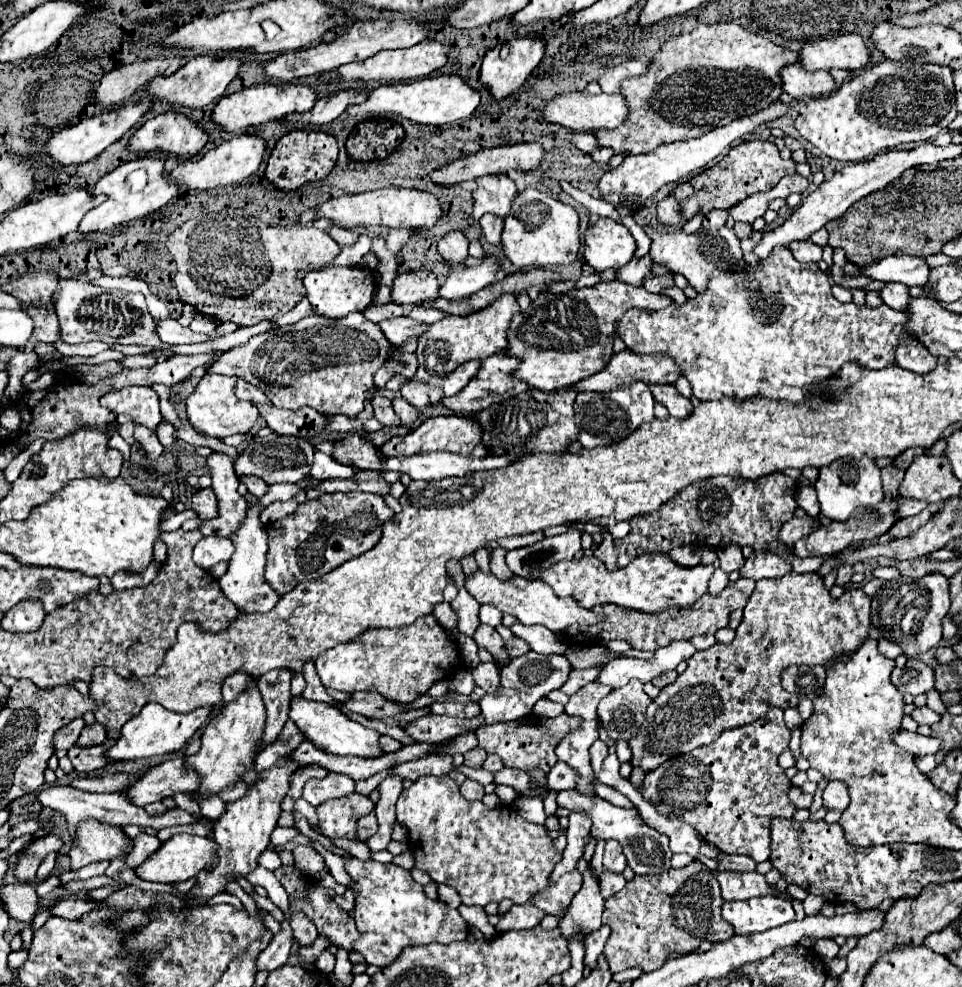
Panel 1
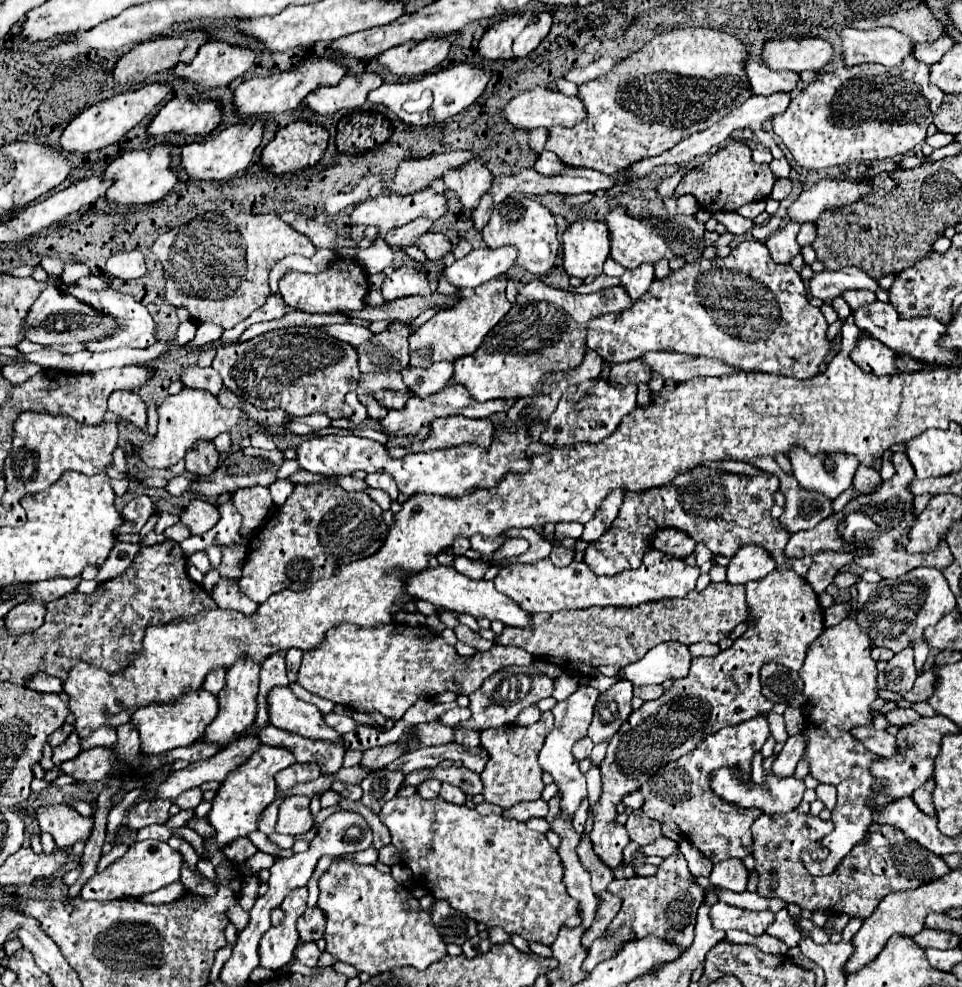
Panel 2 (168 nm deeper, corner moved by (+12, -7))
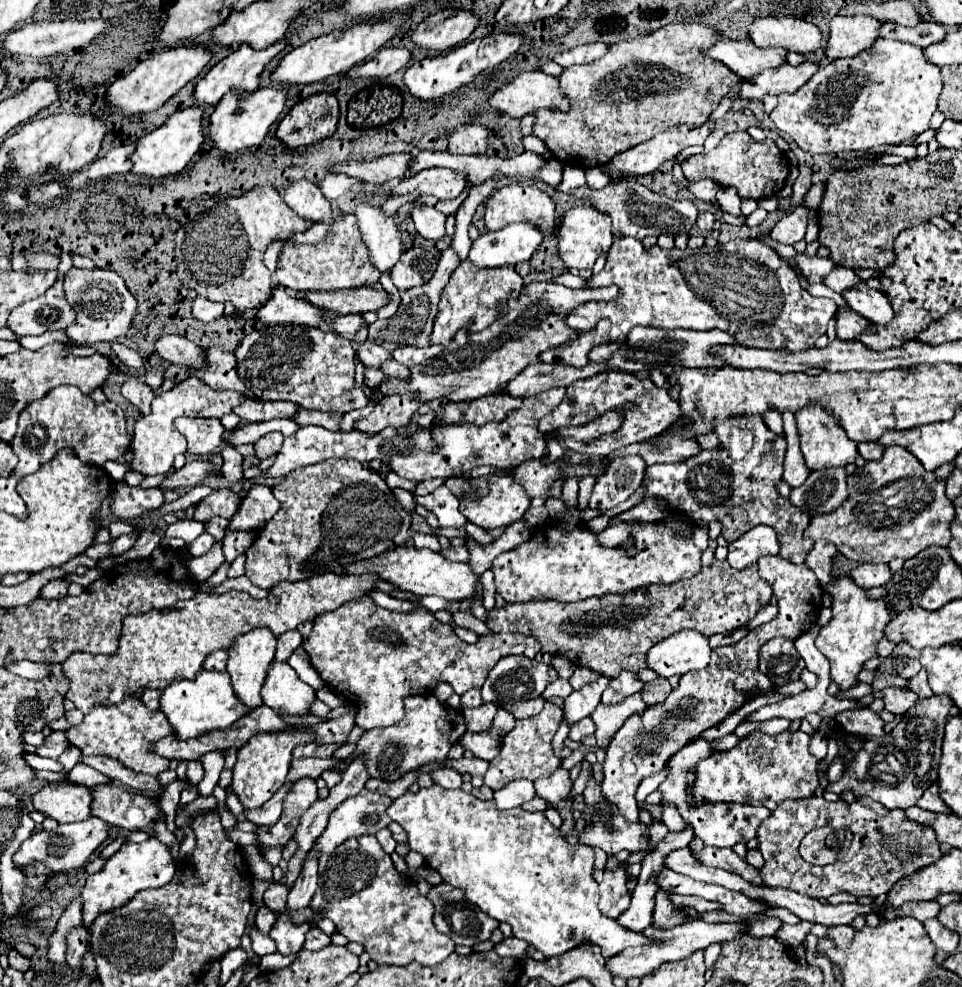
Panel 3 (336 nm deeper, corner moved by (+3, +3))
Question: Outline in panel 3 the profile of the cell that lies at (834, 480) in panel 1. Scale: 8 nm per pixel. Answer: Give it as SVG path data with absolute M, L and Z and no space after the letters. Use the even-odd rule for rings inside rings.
M805 406L805 410L795 414L795 418L799 428L799 438L801 438L801 452L805 456L809 470L821 470L827 466L845 466L855 462L855 458L859 456L857 444L847 438L841 426L837 426L837 418L833 418L829 410L821 410L821 406Z

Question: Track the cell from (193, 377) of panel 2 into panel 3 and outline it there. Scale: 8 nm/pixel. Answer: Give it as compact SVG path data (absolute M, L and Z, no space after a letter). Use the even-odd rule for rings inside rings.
M163 334L163 336L157 336L155 340L155 352L175 364L175 366L181 366L183 370L201 370L205 368L205 356L203 356L203 350L193 344L191 340L183 338L183 336L171 336L171 334Z

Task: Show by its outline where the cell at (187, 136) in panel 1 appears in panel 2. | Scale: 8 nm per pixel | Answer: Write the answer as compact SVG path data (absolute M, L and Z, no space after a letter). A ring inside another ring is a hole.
M174 96L148 124L146 136L160 138L166 134L208 136L220 122L220 108L216 102L190 102L184 96Z

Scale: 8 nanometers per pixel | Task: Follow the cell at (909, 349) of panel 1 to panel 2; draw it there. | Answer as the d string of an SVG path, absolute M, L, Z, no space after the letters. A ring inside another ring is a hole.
M876 338L858 340L856 348L852 350L852 360L860 364L860 368L876 376L900 374L896 372L896 356L896 352L892 352L886 344L880 344L880 340Z

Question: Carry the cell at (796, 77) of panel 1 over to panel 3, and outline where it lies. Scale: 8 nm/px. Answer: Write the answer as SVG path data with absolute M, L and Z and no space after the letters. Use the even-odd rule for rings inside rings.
M719 38L705 54L713 60L723 62L731 72L747 80L765 68L775 68L785 64L787 50L781 48L759 48L751 40L729 40Z

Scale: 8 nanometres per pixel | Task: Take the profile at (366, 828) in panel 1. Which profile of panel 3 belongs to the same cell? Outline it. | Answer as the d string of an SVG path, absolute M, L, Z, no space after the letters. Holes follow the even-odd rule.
M365 788L357 796L347 798L345 802L341 802L341 806L337 806L333 810L333 814L329 816L329 824L327 824L325 832L317 838L319 854L331 854L335 850L335 846L345 842L347 838L359 838L361 834L377 834L381 828L389 826L391 818L387 816L387 808L389 808L391 802L393 800L389 796L375 794L375 792L365 790Z

